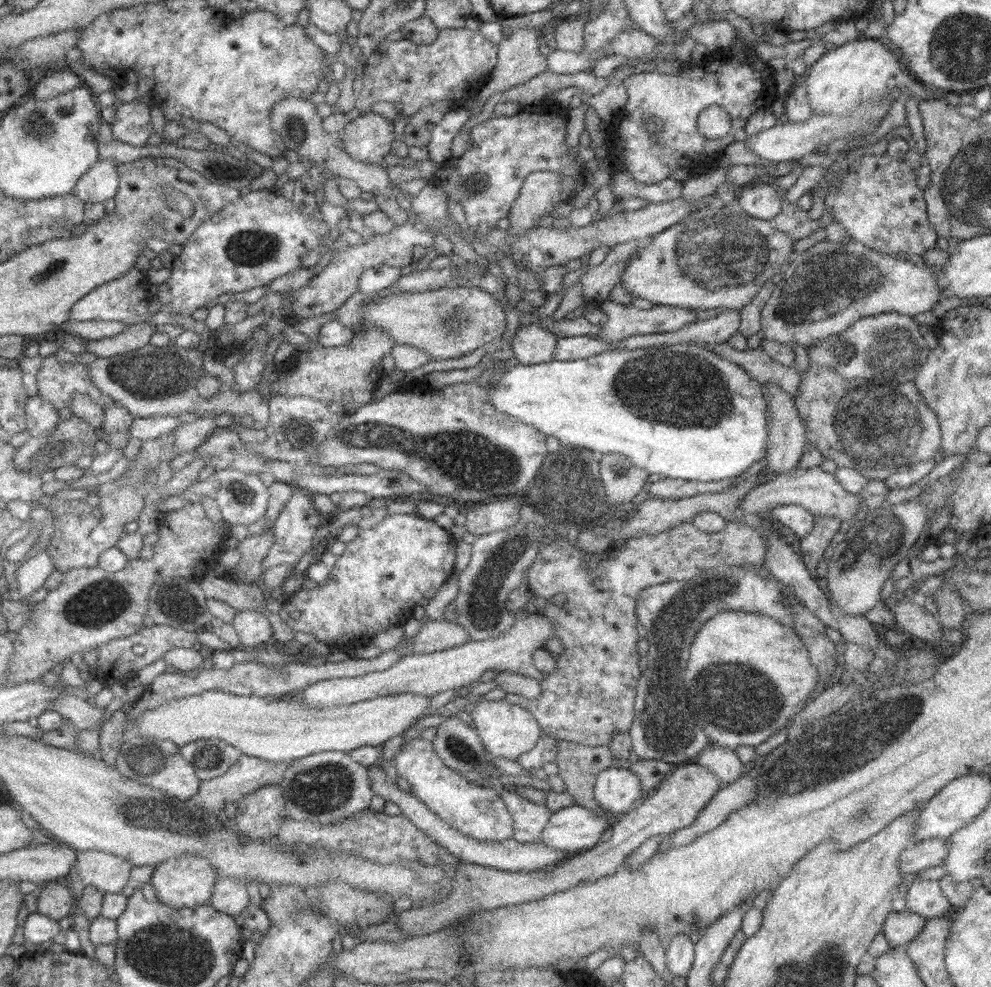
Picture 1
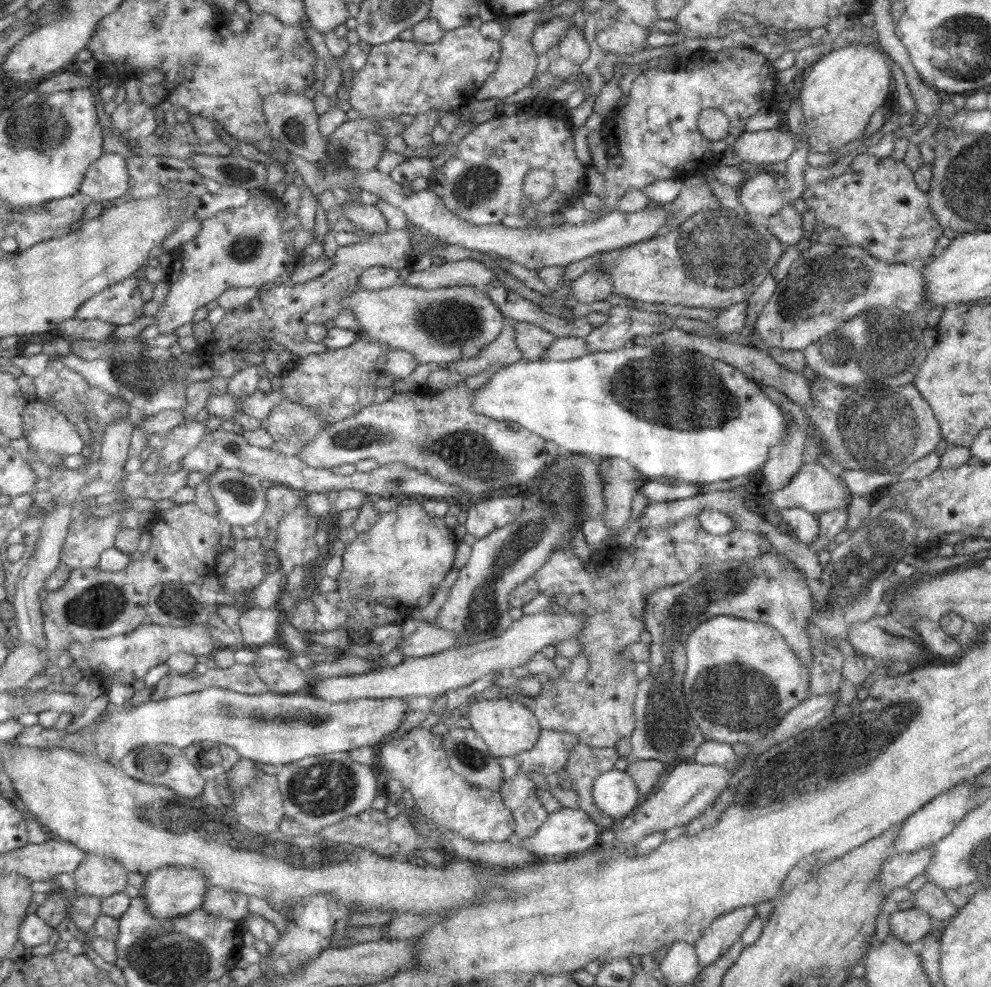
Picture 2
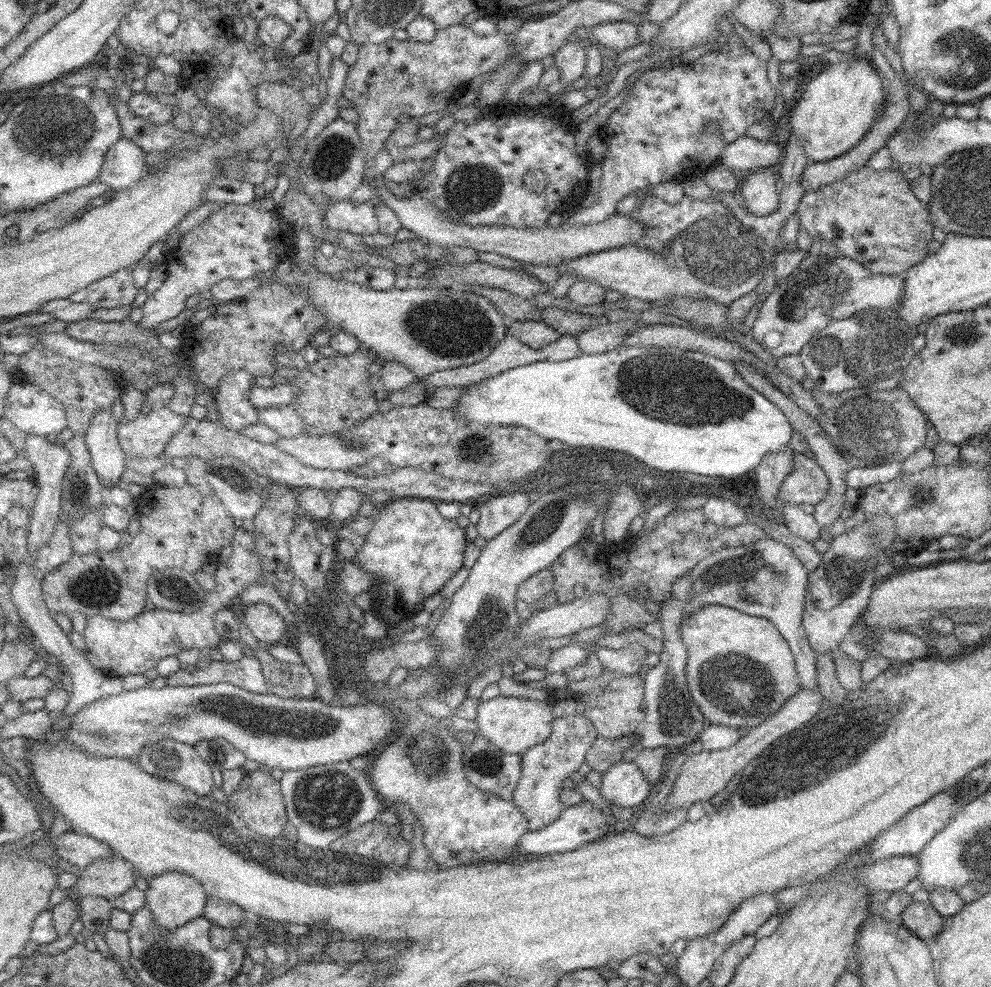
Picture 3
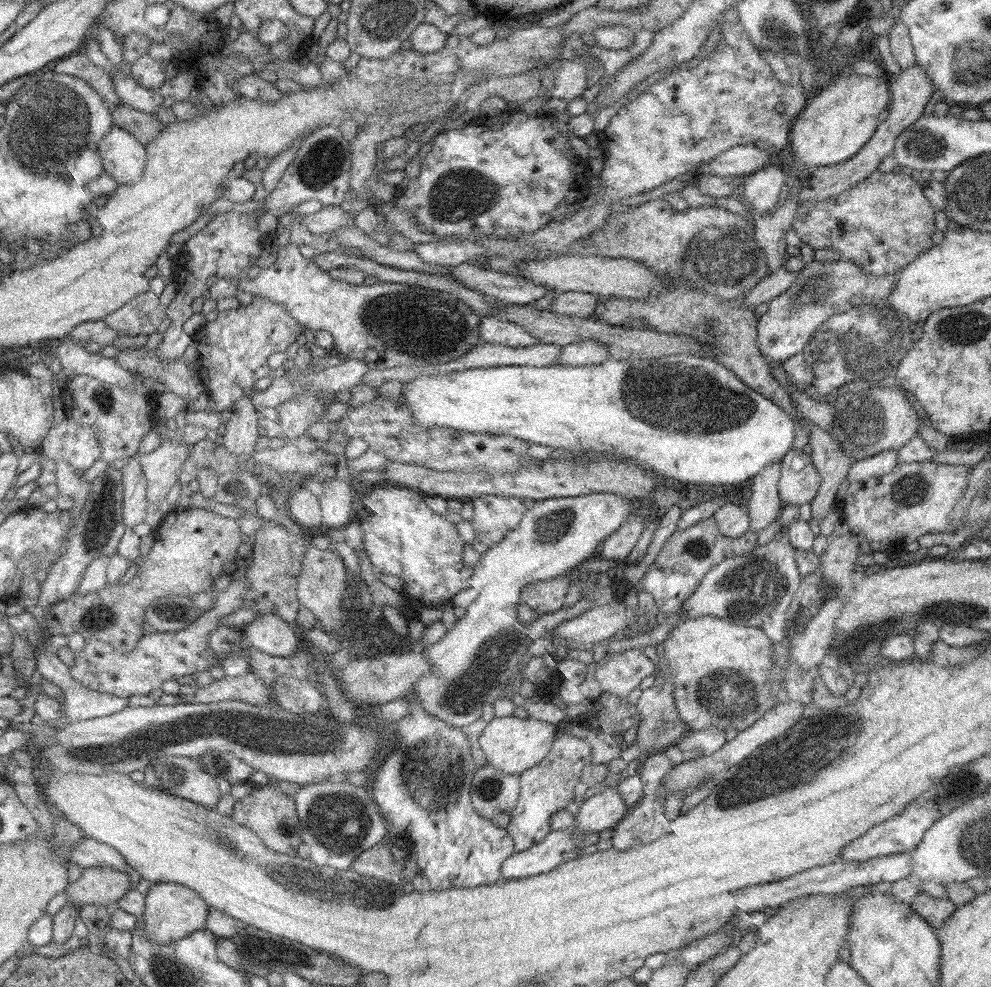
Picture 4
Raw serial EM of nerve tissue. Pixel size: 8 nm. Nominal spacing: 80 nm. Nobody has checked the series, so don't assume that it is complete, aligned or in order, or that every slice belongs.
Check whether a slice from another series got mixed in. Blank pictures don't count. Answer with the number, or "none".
none

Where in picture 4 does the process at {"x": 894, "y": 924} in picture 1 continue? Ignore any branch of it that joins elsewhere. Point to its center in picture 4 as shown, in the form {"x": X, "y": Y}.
{"x": 934, "y": 911}

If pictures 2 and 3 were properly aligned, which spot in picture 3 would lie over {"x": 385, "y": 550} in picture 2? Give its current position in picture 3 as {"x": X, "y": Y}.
{"x": 393, "y": 553}

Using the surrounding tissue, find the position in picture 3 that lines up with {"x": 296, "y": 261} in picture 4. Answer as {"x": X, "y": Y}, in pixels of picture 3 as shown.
{"x": 312, "y": 263}

